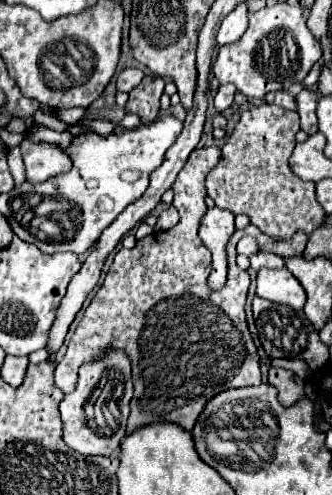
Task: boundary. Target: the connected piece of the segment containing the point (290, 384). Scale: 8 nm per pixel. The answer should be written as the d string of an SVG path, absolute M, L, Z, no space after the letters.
M271 366L269 384L273 384L277 388L279 404L285 406L285 408L293 406L301 396L305 396L305 390L303 390L305 382L299 376L295 376L293 372L289 372L289 370L281 370L281 368Z

